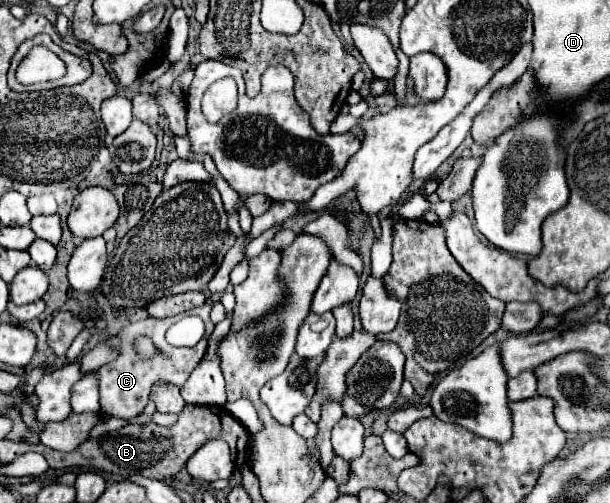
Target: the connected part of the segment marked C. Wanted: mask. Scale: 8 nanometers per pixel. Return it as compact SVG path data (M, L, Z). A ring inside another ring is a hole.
M204 304L200 308L194 308L190 310L190 314L196 314L204 320L204 326L206 326L206 332L204 332L204 338L192 346L192 348L176 348L176 346L170 346L166 342L166 330L178 322L182 316L172 316L172 318L166 318L166 320L154 320L154 318L146 318L146 320L140 320L140 322L134 322L130 326L126 326L118 338L120 338L120 356L104 366L100 366L100 370L92 370L92 374L98 376L98 386L100 386L100 406L102 406L102 412L108 414L108 416L116 416L116 418L122 418L122 420L128 420L132 416L138 416L144 406L148 404L148 392L150 392L150 386L158 380L162 382L168 382L172 386L178 386L182 388L188 380L188 376L192 374L194 366L202 360L204 352L206 352L206 338L212 334L214 330L214 324L210 320L210 310L212 310L212 304ZM136 336L148 336L152 338L152 342L156 342L156 348L164 354L164 356L156 356L148 362L140 362L136 356L130 354L130 338L136 338Z

